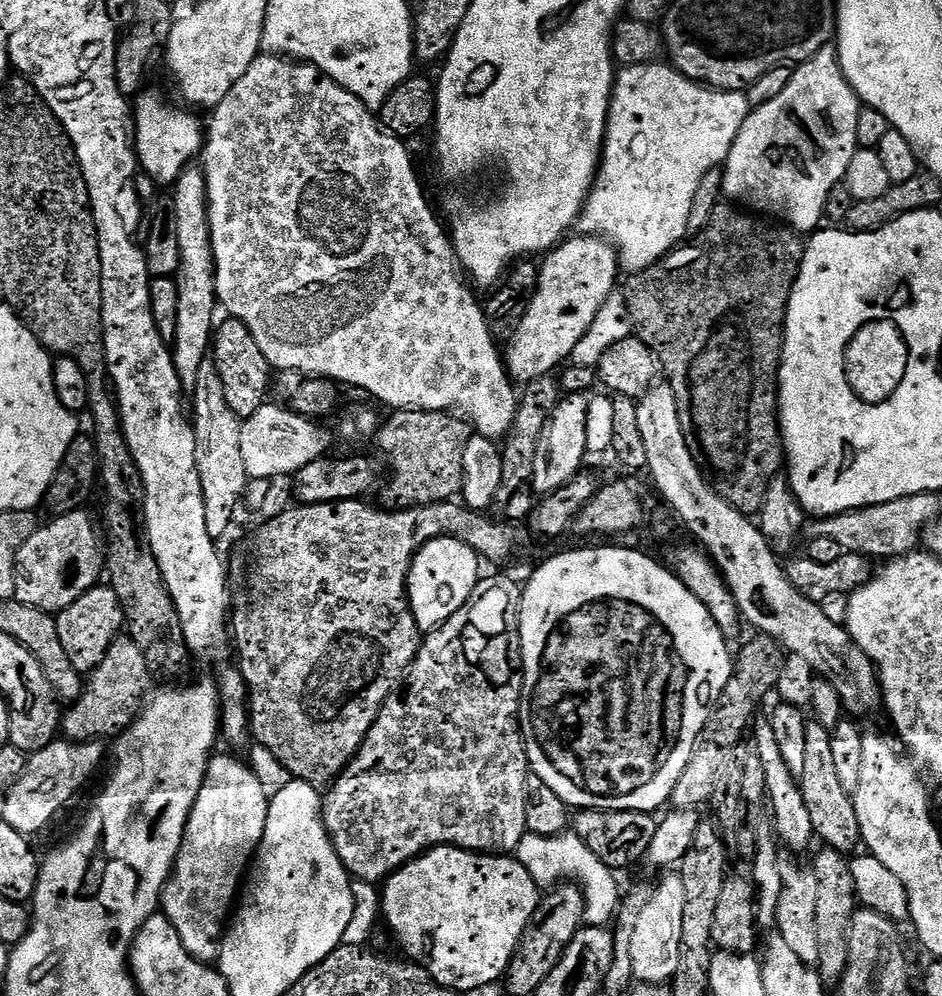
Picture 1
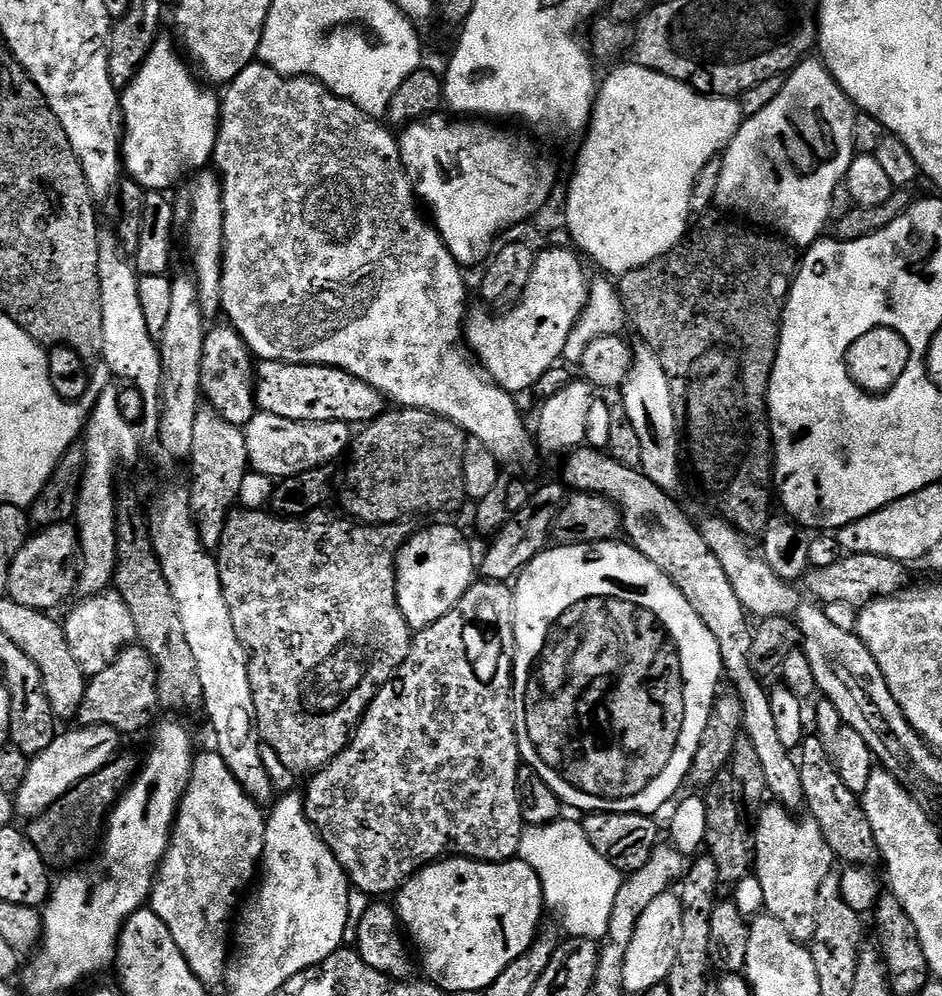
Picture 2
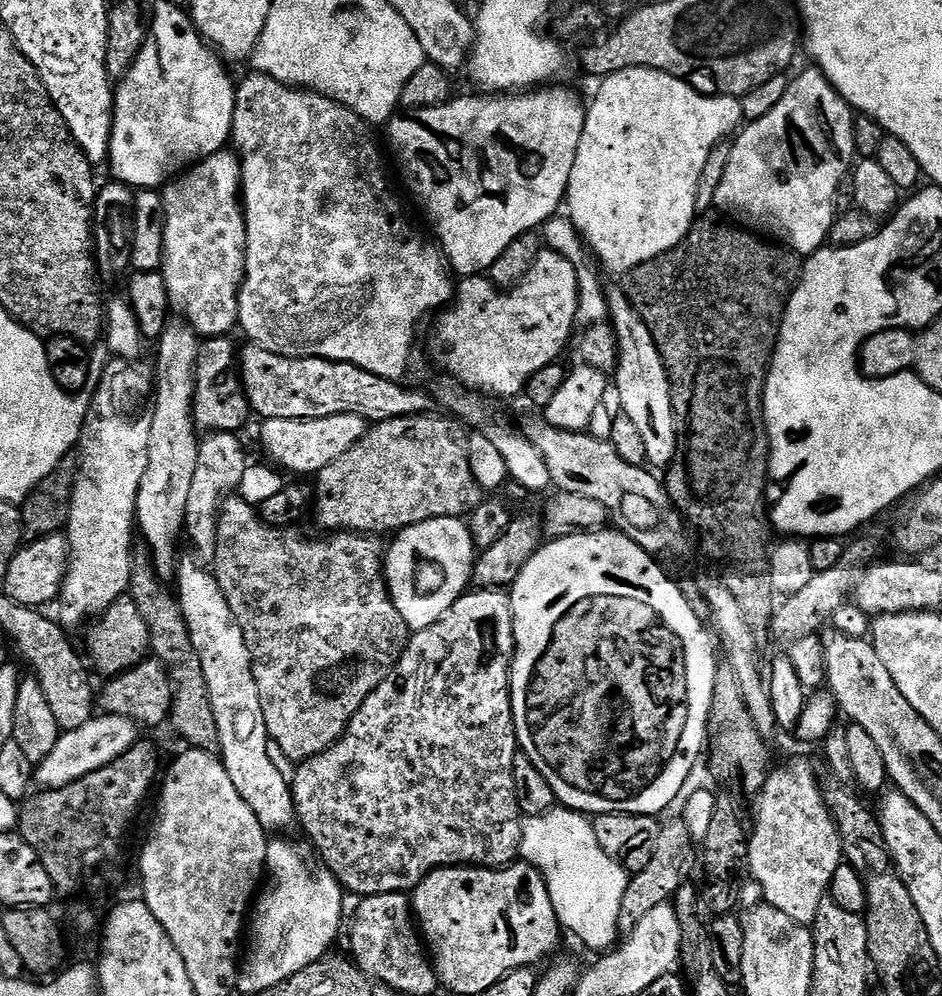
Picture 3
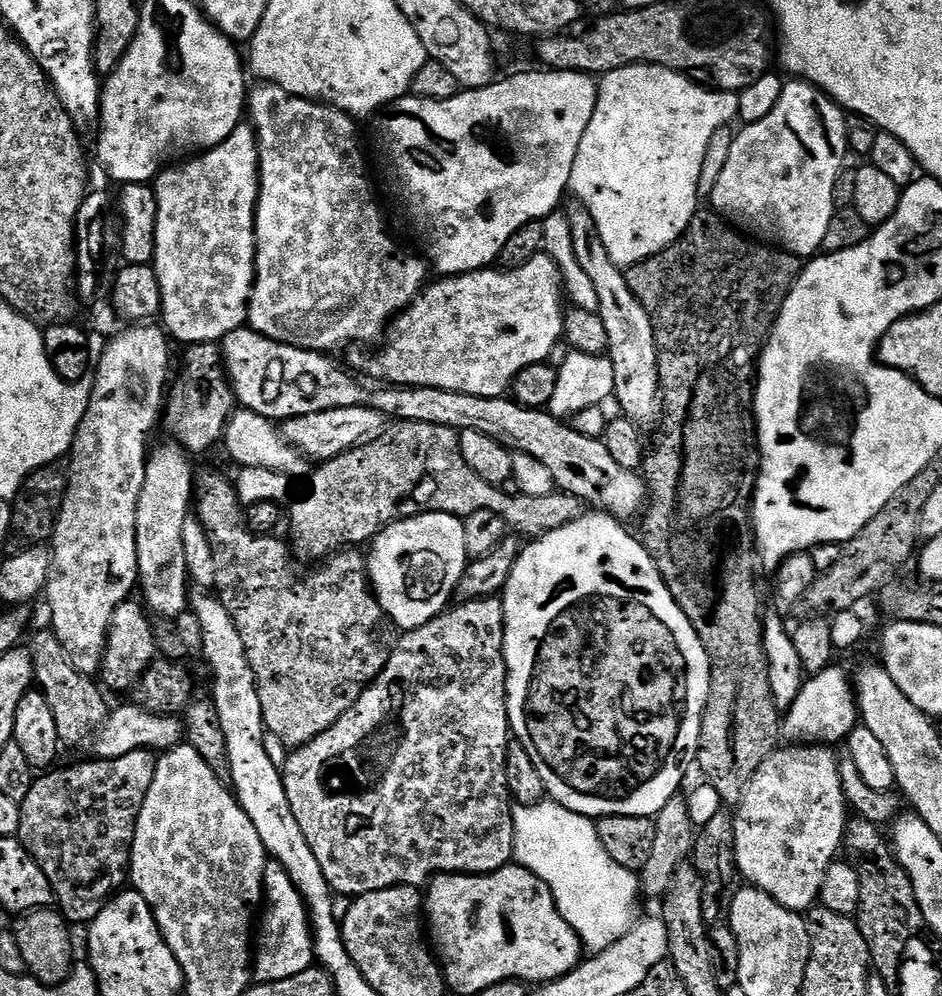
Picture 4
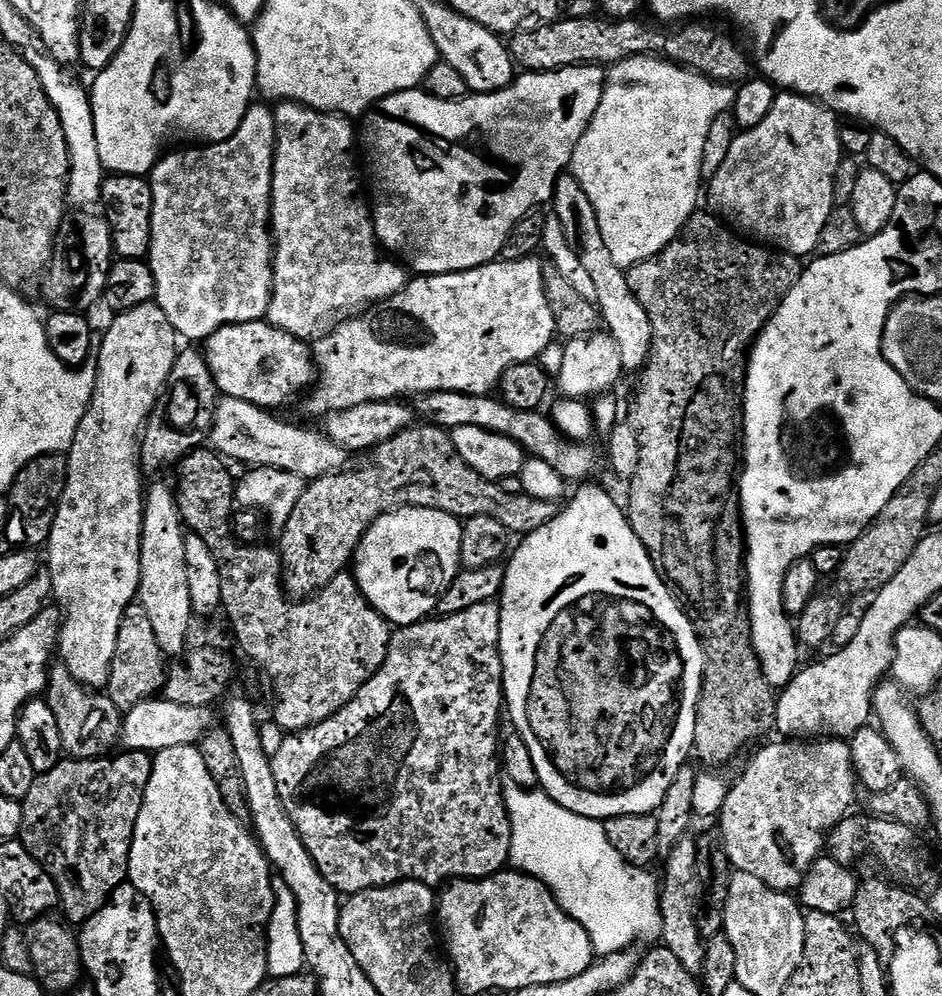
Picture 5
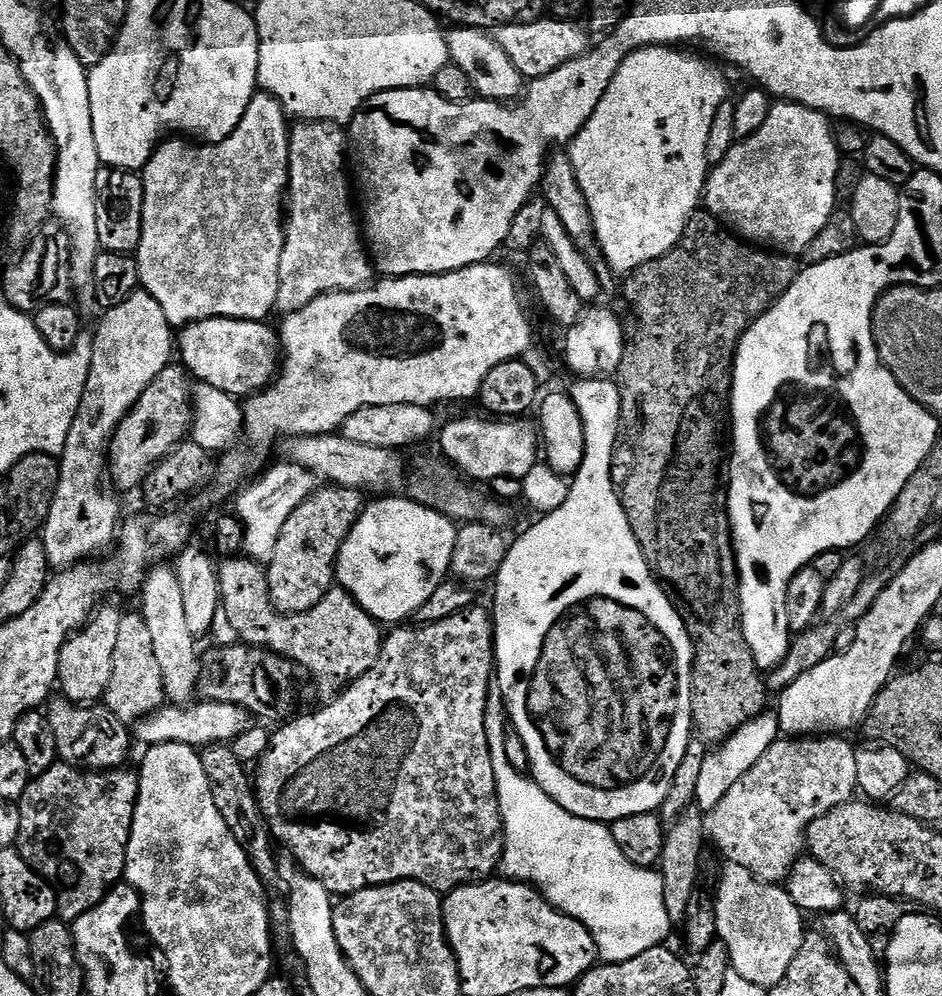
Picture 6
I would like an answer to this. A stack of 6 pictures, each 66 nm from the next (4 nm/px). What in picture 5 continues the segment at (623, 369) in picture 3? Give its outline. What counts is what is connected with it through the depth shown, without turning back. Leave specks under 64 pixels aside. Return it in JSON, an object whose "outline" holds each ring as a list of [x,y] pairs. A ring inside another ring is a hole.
{"outline":[[[565,174],[558,178],[554,186],[554,194],[550,201],[551,215],[562,226],[562,234],[566,234],[566,242],[570,250],[582,262],[586,274],[594,281],[595,305],[600,309],[600,318],[607,335],[618,342],[618,354],[622,354],[622,366],[625,373],[639,373],[648,363],[648,355],[652,349],[652,331],[650,318],[646,310],[642,310],[642,302],[634,298],[630,290],[630,282],[625,269],[614,262],[610,249],[602,239],[602,226],[598,226],[598,214],[594,214],[594,202],[586,198],[586,190],[577,182],[576,177]]]}

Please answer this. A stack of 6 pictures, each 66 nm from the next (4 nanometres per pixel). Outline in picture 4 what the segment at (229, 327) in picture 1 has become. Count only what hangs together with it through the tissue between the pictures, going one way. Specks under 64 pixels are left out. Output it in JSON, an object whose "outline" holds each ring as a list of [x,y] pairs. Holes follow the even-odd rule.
{"outline":[[[219,343],[189,344],[184,351],[184,369],[170,388],[166,406],[171,439],[185,452],[208,452],[224,439],[228,421],[237,411],[236,395],[224,371],[224,353]],[[173,387],[173,388],[172,388]],[[169,412],[169,414],[168,414]]]}

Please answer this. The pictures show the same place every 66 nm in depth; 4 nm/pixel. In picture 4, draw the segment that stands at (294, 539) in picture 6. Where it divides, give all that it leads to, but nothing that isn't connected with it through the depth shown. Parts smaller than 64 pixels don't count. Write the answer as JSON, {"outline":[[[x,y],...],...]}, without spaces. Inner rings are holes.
{"outline":[[[398,420],[389,423],[384,433],[374,438],[374,442],[366,442],[340,456],[335,456],[333,460],[317,463],[311,469],[306,483],[308,483],[308,489],[305,490],[304,497],[293,506],[292,512],[290,508],[290,524],[292,520],[290,547],[297,561],[327,561],[329,556],[341,551],[345,546],[367,545],[376,539],[376,535],[387,524],[393,524],[411,516],[421,516],[424,512],[441,512],[463,518],[485,508],[501,516],[513,533],[521,537],[528,536],[524,538],[550,534],[574,522],[582,514],[582,501],[568,492],[557,490],[550,494],[534,494],[533,496],[521,492],[515,494],[514,497],[504,494],[499,486],[478,478],[478,474],[470,470],[470,462],[462,458],[460,433],[455,428],[430,426],[430,422]]]}

